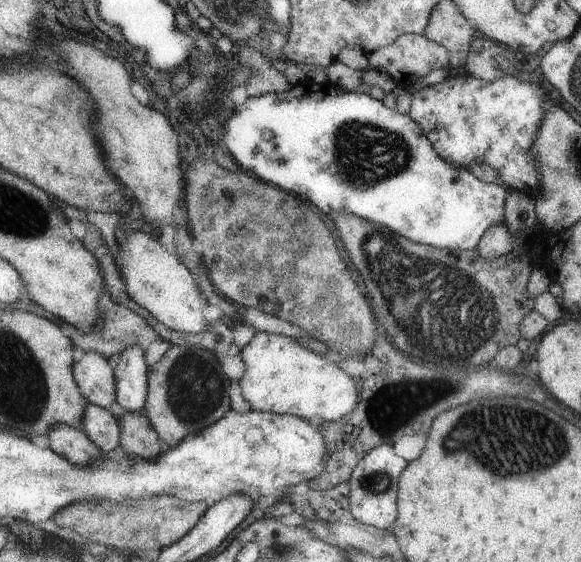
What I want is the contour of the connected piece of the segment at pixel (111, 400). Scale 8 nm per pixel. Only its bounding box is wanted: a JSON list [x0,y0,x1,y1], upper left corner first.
[72,351,115,408]

